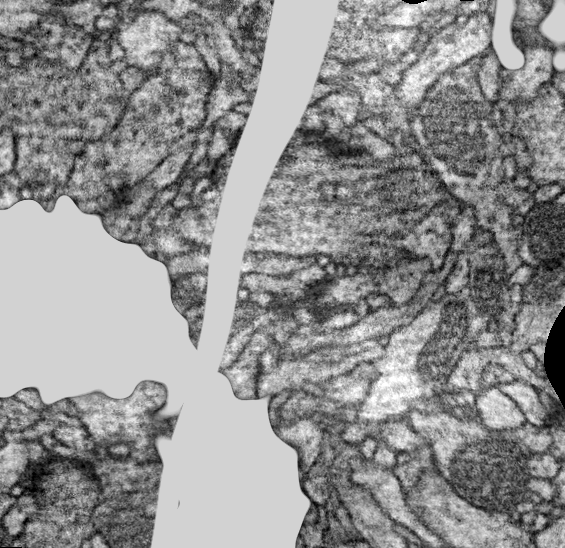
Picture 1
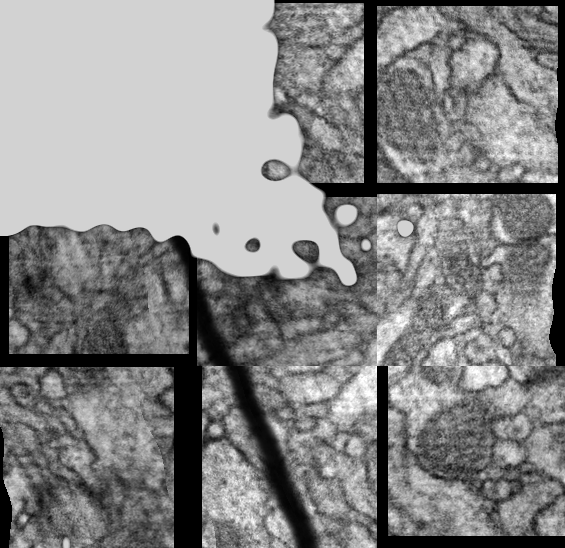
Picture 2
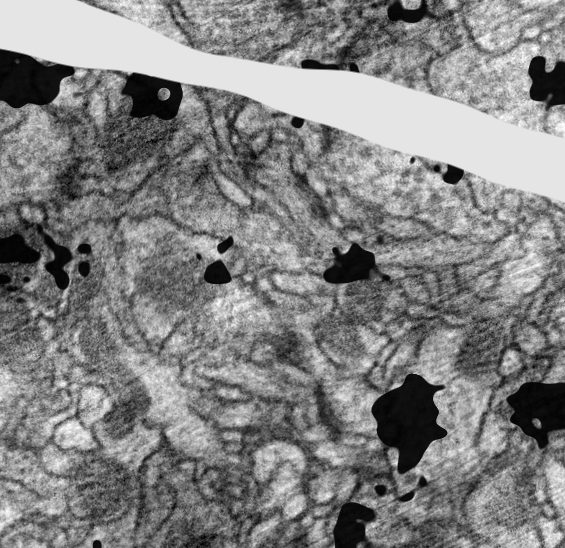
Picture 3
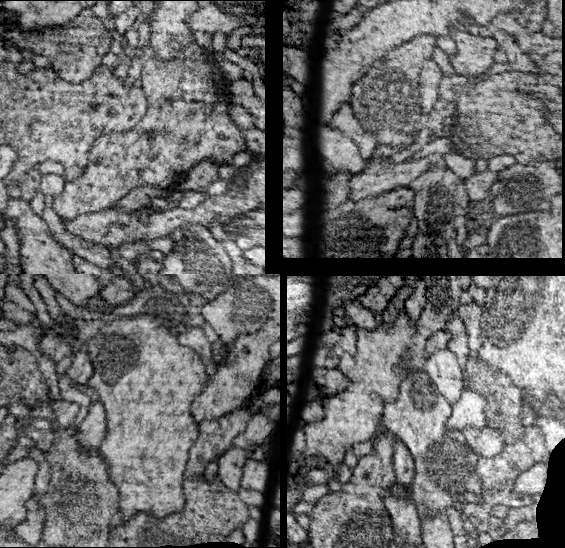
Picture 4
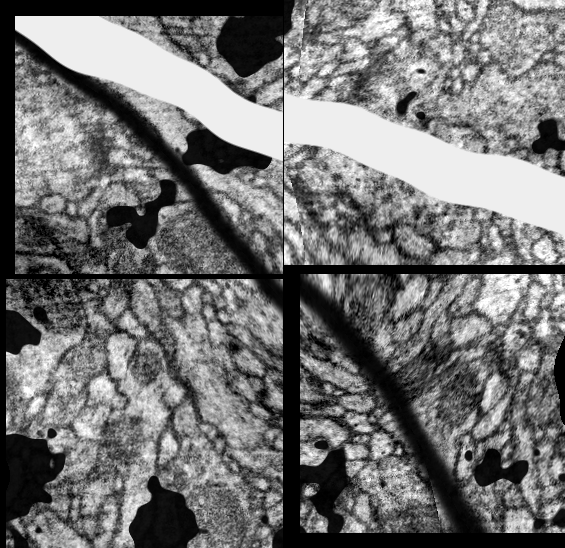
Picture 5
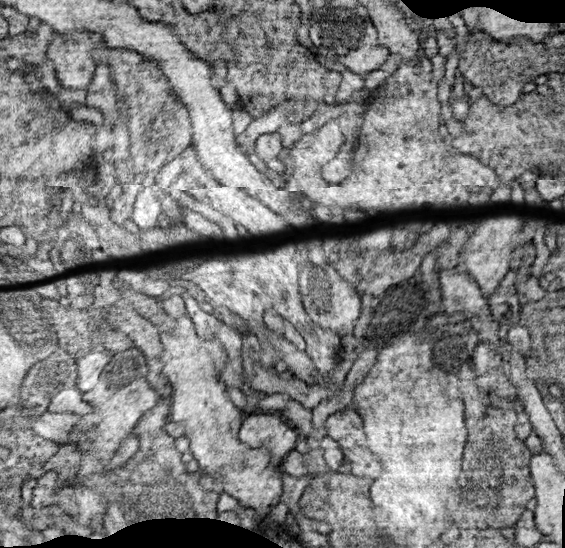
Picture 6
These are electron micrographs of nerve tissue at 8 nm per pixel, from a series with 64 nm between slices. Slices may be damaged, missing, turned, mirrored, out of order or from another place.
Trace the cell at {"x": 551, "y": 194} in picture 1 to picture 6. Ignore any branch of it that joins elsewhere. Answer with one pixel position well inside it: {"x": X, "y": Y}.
{"x": 12, "y": 237}

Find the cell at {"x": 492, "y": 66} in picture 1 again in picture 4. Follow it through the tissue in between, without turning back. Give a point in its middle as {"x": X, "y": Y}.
{"x": 432, "y": 76}

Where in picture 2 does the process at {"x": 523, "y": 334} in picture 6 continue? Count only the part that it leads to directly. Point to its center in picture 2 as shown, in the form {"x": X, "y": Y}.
{"x": 63, "y": 347}

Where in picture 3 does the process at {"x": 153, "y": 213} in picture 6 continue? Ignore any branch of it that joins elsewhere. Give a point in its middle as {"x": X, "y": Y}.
{"x": 195, "y": 156}

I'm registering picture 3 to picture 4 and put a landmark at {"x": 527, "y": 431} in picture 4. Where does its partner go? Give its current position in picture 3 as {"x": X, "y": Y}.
{"x": 22, "y": 454}

